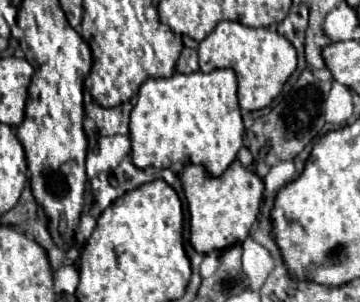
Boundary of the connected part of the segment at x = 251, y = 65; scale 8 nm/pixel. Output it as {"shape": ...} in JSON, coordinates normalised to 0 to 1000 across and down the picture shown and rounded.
{"shape":[[[614,70],[547,166],[553,228],[581,242],[603,222],[642,222],[664,275],[664,348],[681,368],[714,368],[742,354],[786,295],[803,248],[825,228],[825,182],[814,149],[792,136],[769,103],[769,83],[703,96],[653,70]]]}

